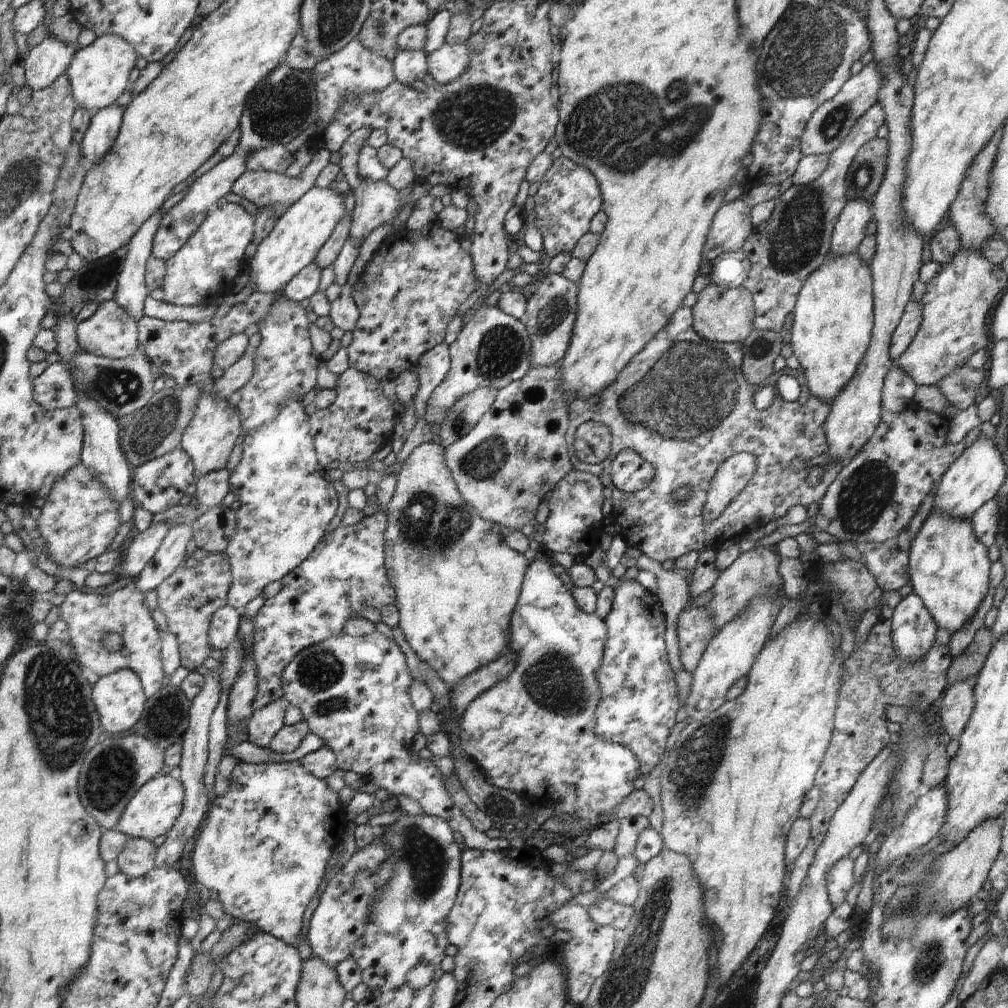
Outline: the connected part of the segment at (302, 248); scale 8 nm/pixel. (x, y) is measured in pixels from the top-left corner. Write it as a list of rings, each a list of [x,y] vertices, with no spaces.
[[[311,188],[297,204],[289,208],[289,212],[277,222],[275,232],[267,236],[259,246],[255,256],[251,258],[251,278],[257,284],[253,292],[263,294],[281,294],[287,284],[293,282],[295,276],[299,276],[303,270],[307,270],[311,264],[315,264],[321,248],[333,238],[333,232],[345,220],[347,212],[351,208],[351,200],[341,198],[341,194],[333,188]]]

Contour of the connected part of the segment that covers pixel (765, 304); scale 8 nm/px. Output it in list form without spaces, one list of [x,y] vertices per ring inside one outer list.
[[[879,104],[871,106],[849,130],[845,140],[829,154],[829,162],[823,174],[805,186],[791,186],[777,200],[775,208],[765,220],[765,224],[753,228],[747,240],[741,246],[741,252],[751,262],[749,278],[741,282],[745,290],[753,296],[753,326],[761,332],[779,332],[781,338],[787,340],[789,330],[783,330],[783,320],[795,308],[795,300],[799,296],[805,278],[813,274],[827,254],[831,252],[831,234],[833,226],[847,204],[845,196],[845,174],[849,174],[849,164],[853,162],[857,150],[875,138],[877,128],[885,124],[885,114]]]

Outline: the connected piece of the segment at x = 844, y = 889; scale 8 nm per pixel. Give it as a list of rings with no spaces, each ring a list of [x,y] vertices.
[[[849,858],[837,860],[825,876],[825,890],[827,890],[827,898],[833,908],[837,908],[845,902],[843,898],[853,884],[855,884],[853,882],[853,860],[849,860]]]

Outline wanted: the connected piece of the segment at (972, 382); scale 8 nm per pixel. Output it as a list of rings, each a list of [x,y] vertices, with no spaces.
[[[963,364],[955,368],[953,374],[943,376],[943,380],[937,382],[935,386],[951,406],[955,406],[957,410],[965,410],[967,406],[973,404],[975,392],[981,386],[985,386],[985,382],[987,382],[987,370],[975,370],[969,364]]]

